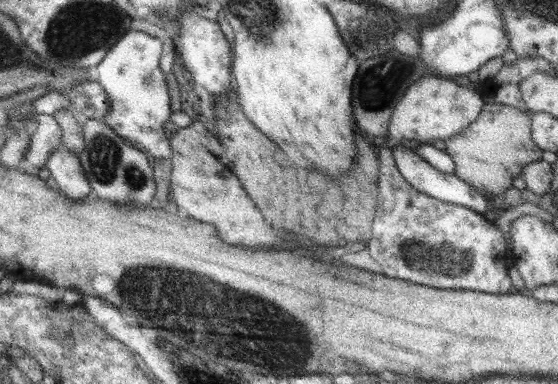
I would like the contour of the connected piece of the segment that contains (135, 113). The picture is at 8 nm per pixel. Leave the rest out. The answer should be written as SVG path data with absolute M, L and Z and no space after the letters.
M127 30L107 52L99 65L95 66L99 73L98 83L105 92L109 102L108 112L105 113L104 124L117 134L121 139L130 140L138 148L149 152L149 159L163 160L171 156L170 142L165 138L163 132L164 124L168 122L169 115L173 112L170 105L166 76L159 68L159 57L161 55L161 36L149 36L141 30Z

